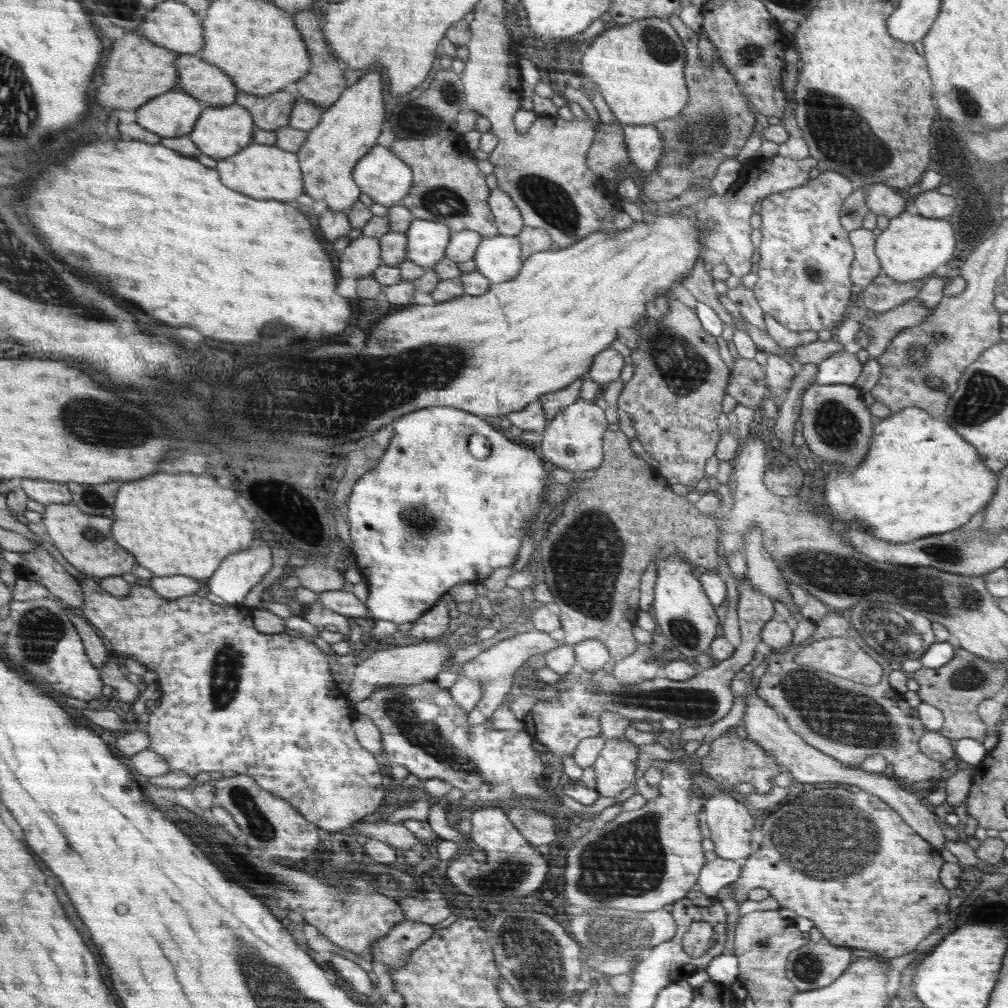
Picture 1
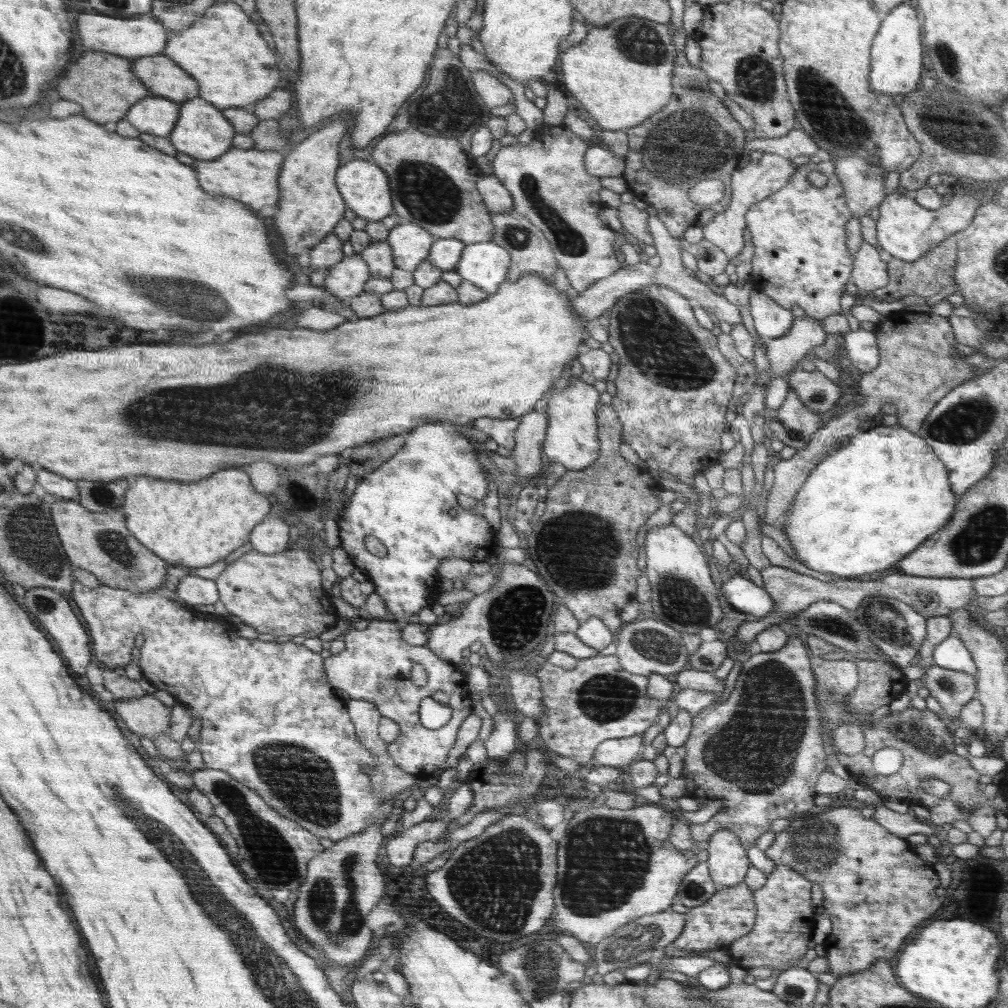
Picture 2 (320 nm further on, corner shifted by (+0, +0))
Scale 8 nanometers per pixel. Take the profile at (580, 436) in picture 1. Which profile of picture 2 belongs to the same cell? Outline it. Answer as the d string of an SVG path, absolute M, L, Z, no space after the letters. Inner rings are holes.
M573 377L568 388L554 391L549 396L546 404L548 426L543 438L543 454L552 462L562 464L568 470L582 471L590 467L598 456L598 448L601 447L598 439L598 416L594 412L594 406L598 408L598 392L594 386L586 382L580 382Z

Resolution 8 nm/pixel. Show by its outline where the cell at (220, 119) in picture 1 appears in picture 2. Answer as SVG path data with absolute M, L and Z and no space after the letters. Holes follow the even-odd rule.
M202 97L187 100L181 104L182 112L175 130L167 138L177 152L188 154L192 158L209 161L222 156L232 149L236 130L232 122L224 117L223 111L208 103Z

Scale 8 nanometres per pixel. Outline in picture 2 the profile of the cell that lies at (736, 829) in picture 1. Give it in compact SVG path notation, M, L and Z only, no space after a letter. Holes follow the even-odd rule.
M728 828L717 830L709 842L708 859L710 878L718 891L735 887L746 878L750 862L738 837Z

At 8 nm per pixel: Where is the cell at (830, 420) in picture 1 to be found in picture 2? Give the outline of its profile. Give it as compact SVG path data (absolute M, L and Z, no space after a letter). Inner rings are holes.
M798 367L786 374L785 379L789 383L789 389L798 394L800 400L822 418L842 396L836 382L816 369L806 371Z

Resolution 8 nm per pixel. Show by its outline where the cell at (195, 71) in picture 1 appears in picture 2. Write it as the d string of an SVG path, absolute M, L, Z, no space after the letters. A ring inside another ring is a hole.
M163 54L135 58L132 71L152 95L167 97L178 104L200 96L198 81Z

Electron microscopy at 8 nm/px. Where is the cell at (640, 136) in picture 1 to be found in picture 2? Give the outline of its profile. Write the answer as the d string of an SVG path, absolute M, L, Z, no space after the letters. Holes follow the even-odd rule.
M594 141L591 150L586 152L587 170L592 176L616 176L623 177L626 170L625 157L620 157L602 142Z

